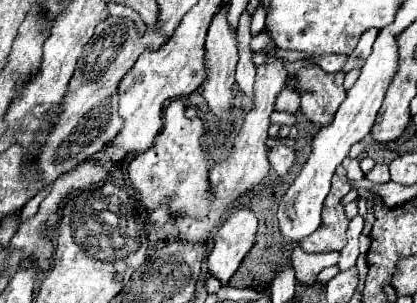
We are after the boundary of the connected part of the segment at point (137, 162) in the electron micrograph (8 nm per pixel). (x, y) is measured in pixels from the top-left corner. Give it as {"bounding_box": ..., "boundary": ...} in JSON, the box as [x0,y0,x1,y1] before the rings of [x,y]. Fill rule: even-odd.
{"bounding_box":[127,100,215,220],"boundary":[[[173,100],[169,110],[165,110],[165,124],[155,144],[149,150],[137,154],[127,166],[129,180],[147,210],[157,210],[163,200],[169,200],[169,210],[173,216],[191,216],[199,220],[209,214],[209,206],[213,206],[215,196],[209,182],[211,160],[203,148],[203,136],[203,120],[187,118],[183,114],[181,100]]]}

